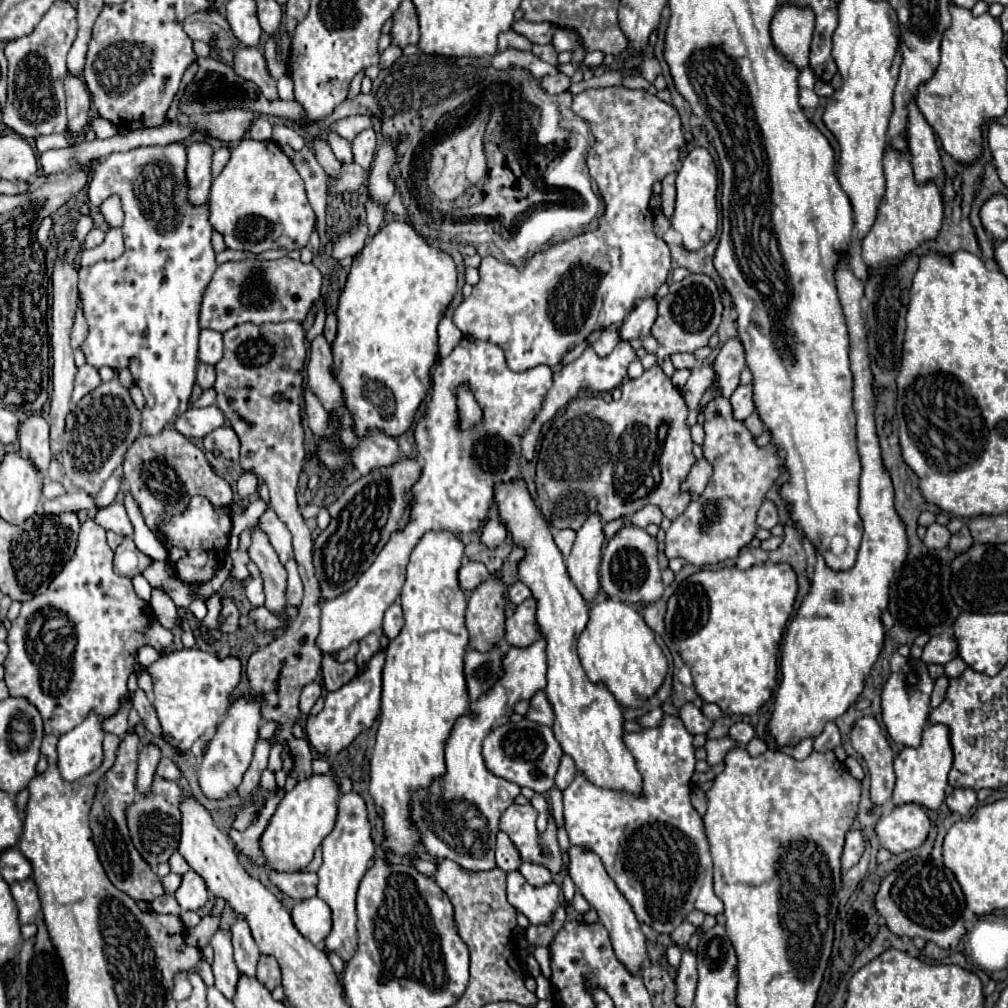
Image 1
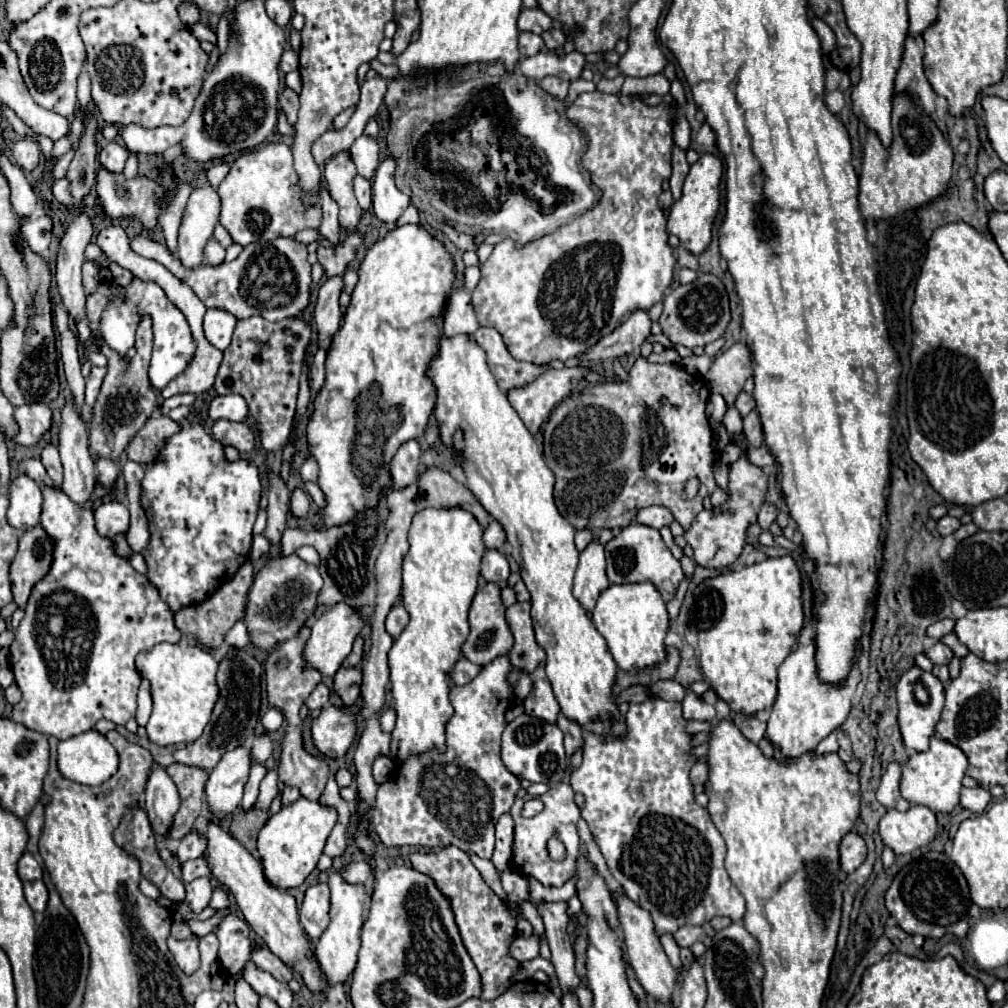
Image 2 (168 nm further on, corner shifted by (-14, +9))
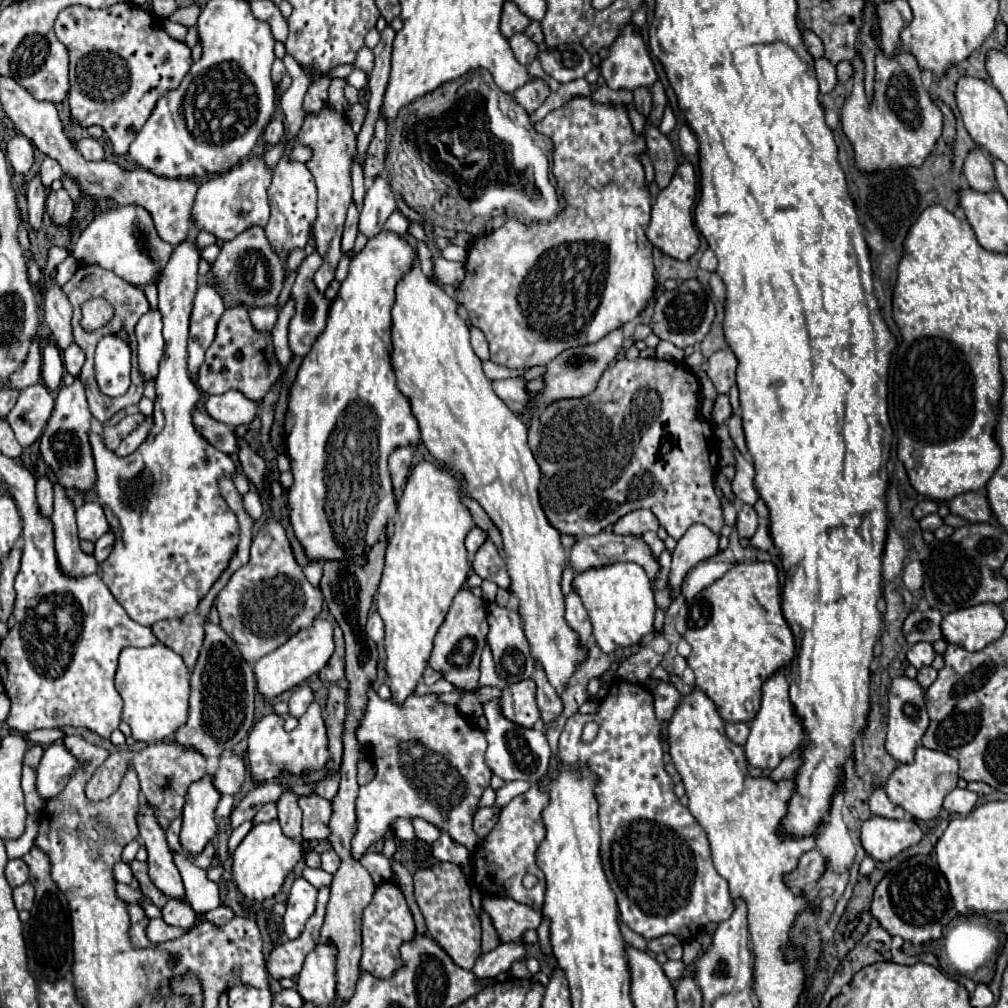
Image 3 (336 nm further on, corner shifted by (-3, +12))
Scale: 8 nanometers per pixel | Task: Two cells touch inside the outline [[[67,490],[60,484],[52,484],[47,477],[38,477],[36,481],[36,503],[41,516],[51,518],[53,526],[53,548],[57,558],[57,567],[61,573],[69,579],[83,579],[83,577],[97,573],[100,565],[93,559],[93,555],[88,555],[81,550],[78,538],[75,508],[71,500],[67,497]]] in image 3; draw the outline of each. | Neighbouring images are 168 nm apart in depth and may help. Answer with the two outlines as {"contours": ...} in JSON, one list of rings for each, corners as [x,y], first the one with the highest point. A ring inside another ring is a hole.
{"contours":[[[[38,477],[36,481],[36,503],[41,516],[51,518],[54,503],[53,484],[47,477]]],[[[53,484],[54,503],[51,517],[53,526],[53,548],[57,558],[57,567],[69,579],[83,579],[83,577],[97,573],[100,565],[81,550],[78,538],[75,508],[67,497],[67,490],[60,484]]]]}

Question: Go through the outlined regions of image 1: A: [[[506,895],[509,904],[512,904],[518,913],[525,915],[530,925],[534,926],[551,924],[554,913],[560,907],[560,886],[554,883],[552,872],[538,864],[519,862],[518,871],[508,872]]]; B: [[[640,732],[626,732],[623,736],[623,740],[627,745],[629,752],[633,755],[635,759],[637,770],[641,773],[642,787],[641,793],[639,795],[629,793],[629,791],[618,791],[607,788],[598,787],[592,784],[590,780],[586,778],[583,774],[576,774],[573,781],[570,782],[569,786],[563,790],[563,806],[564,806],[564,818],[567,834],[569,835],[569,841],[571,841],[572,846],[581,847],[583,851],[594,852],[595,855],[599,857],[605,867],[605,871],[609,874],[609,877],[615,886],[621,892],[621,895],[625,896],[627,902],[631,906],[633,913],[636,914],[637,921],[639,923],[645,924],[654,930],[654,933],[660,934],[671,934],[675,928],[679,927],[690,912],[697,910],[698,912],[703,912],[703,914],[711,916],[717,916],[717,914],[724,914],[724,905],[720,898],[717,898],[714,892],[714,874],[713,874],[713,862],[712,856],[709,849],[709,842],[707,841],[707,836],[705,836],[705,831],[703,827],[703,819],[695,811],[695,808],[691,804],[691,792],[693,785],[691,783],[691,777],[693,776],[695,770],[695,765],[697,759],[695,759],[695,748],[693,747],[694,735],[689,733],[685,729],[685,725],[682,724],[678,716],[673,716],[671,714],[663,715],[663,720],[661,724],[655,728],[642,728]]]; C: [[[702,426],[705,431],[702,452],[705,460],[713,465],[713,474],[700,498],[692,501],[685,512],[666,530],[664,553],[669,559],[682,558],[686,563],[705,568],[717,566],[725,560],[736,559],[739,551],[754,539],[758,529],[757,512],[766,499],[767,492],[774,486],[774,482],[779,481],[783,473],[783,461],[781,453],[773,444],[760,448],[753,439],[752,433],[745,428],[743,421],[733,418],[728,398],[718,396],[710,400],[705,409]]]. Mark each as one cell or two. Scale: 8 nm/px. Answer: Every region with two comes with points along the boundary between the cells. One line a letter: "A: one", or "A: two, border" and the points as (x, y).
A: two, border (517, 871), (529, 884), (535, 887), (553, 883)
B: one
C: one

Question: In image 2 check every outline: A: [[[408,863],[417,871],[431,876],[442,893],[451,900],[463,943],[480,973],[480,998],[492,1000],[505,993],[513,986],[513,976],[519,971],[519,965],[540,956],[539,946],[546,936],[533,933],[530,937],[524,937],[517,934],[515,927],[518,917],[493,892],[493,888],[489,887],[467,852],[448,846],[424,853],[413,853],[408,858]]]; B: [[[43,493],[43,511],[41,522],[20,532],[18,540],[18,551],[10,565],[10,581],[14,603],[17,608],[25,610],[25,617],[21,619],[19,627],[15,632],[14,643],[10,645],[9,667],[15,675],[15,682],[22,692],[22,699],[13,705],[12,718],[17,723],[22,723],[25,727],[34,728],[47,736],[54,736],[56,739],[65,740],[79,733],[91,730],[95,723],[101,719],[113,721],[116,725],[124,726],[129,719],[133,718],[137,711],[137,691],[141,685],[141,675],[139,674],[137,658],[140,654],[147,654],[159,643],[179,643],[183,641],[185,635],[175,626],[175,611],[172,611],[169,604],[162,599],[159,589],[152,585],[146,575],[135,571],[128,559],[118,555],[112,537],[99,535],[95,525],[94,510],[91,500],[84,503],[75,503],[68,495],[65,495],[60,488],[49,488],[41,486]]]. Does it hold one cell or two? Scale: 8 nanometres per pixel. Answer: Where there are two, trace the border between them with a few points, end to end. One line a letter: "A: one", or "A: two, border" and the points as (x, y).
A: two, border (517, 934), (510, 945), (509, 951), (519, 964)
B: two, border (40, 524), (53, 541), (53, 561), (46, 575), (31, 589), (24, 608)

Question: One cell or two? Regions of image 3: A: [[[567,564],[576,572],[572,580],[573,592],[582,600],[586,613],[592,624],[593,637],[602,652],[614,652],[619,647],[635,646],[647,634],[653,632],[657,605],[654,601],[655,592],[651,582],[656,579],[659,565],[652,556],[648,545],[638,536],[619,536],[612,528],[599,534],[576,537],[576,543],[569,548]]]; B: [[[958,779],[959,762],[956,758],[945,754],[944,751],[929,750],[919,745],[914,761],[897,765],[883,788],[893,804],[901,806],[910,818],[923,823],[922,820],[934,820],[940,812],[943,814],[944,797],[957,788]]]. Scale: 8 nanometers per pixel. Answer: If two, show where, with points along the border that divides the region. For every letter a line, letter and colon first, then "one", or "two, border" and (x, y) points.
A: two, border (576, 573), (585, 568), (611, 563), (614, 560), (630, 560), (637, 563), (651, 581)
B: one

